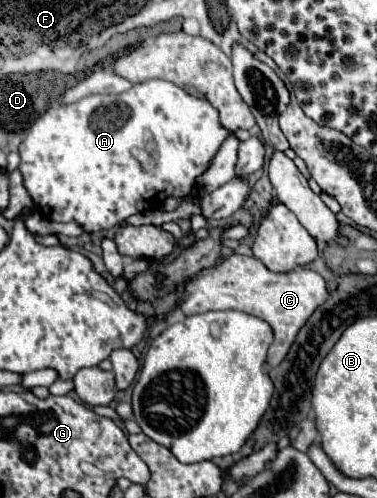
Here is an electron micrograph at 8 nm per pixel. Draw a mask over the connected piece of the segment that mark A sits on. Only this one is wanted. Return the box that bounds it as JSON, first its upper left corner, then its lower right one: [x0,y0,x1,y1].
[18,80,230,234]

